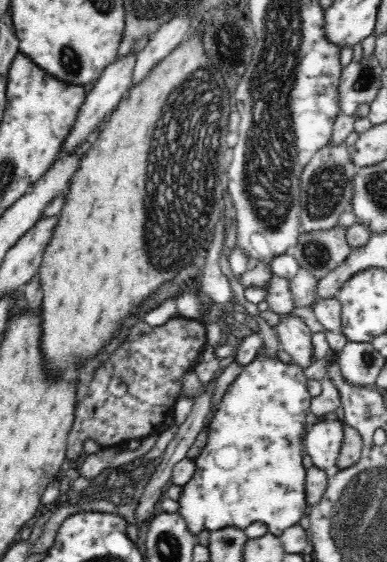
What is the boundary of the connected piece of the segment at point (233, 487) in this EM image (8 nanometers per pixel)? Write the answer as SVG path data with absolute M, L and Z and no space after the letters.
M263 345L255 359L229 385L208 427L207 443L193 459L195 473L191 481L183 486L178 500L178 511L187 522L190 533L196 536L203 529L215 531L227 527L244 530L253 523L261 522L267 526L269 533L280 536L287 528L299 524L307 507L301 437L305 436L312 420L311 400L308 379L302 367L270 356Z

